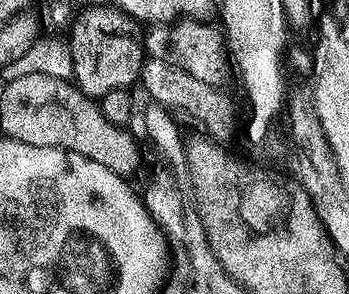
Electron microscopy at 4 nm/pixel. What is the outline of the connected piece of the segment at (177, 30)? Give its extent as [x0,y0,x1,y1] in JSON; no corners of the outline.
[144,20,232,87]

